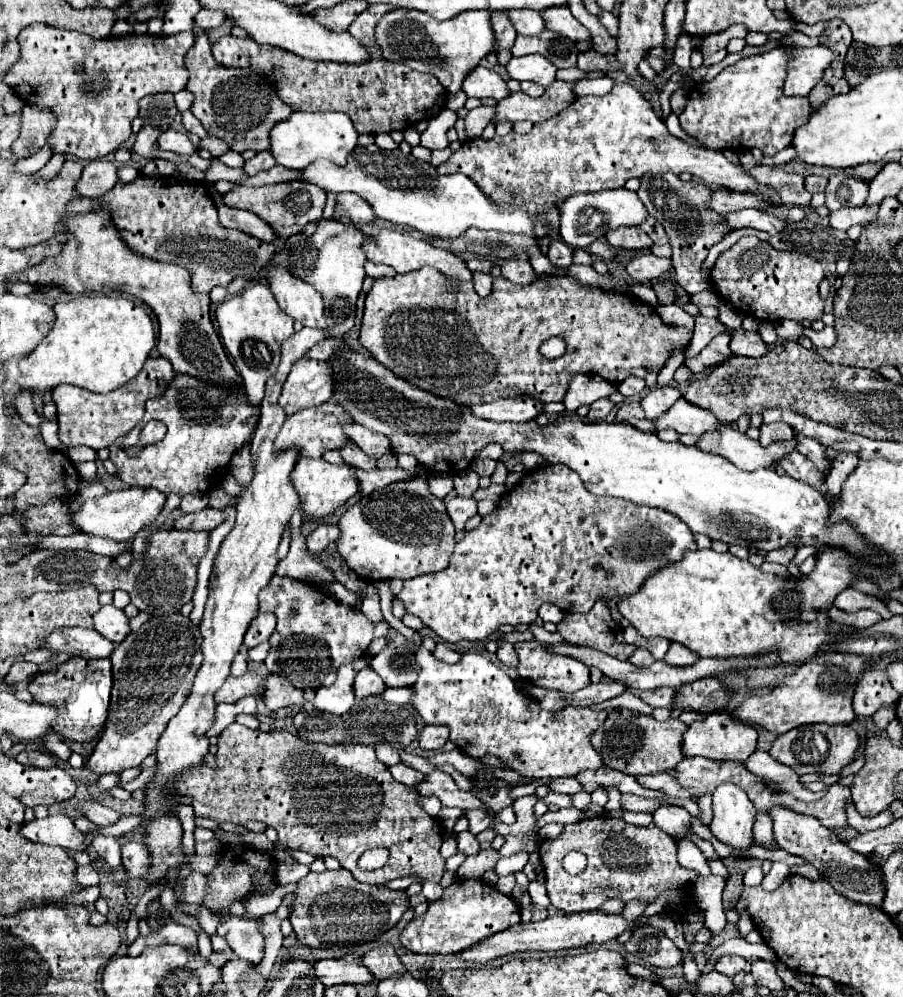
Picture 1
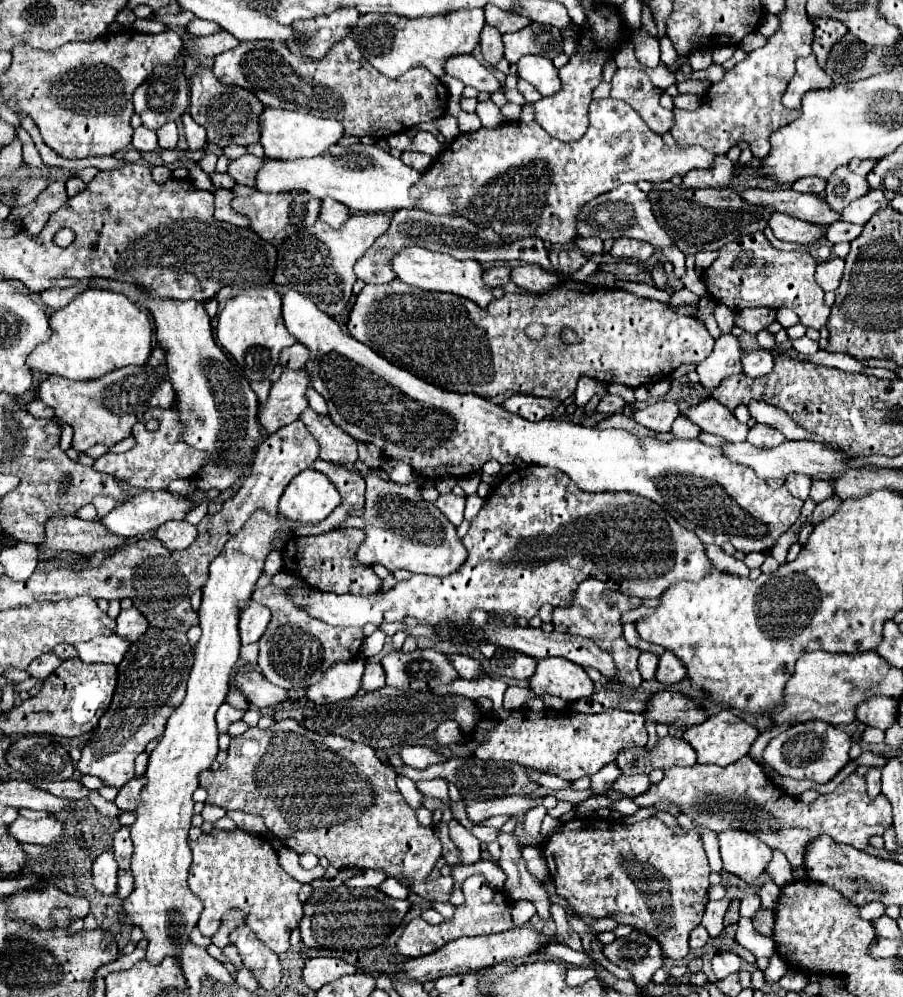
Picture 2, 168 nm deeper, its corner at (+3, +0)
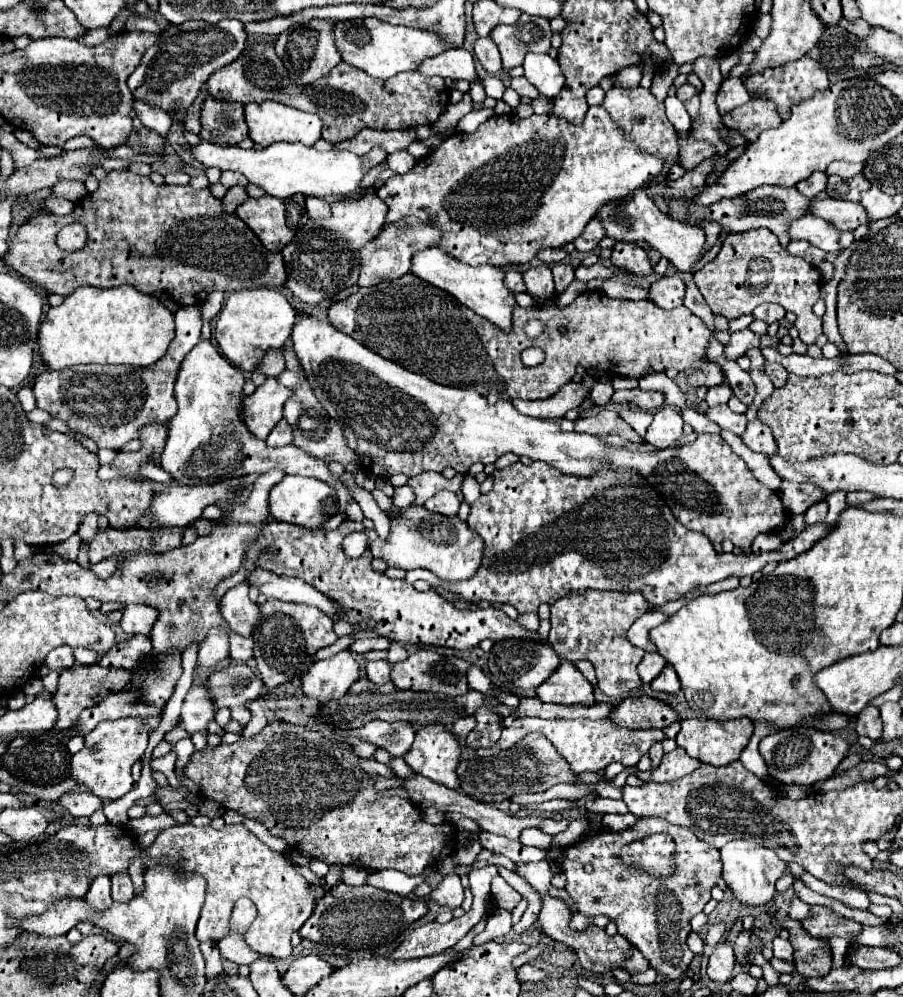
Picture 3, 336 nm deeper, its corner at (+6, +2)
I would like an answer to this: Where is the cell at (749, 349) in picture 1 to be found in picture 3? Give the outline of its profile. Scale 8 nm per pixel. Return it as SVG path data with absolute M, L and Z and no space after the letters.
M769 361L765 363L765 373L769 375L769 379L775 387L783 387L783 383L787 381L787 375L789 375L779 363L769 363Z

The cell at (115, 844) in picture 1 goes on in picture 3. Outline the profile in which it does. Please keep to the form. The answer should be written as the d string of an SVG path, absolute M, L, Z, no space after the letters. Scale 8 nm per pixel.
M109 875L95 877L95 881L91 883L89 893L85 895L85 899L89 901L89 905L95 911L103 911L103 909L111 907L113 899L111 899L111 881L109 881Z

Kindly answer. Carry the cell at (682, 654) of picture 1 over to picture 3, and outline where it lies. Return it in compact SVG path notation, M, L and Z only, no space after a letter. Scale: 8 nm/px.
M667 663L665 669L659 673L659 677L651 681L651 689L655 689L655 691L665 691L665 693L677 693L677 691L681 689L679 677L677 677L675 669L673 669L669 663Z

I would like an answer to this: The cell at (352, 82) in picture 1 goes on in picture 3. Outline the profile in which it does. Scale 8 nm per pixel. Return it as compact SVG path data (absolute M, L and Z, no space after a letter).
M257 43L245 49L237 61L217 69L207 81L207 91L217 99L239 101L243 105L277 101L315 113L325 123L323 139L333 143L351 139L367 127L379 131L399 131L415 125L433 125L449 105L449 89L441 77L427 77L421 71L405 71L383 81L365 75L365 71L355 69L345 61L331 69L327 77L315 81L315 85L293 85L293 79L287 75L273 43Z

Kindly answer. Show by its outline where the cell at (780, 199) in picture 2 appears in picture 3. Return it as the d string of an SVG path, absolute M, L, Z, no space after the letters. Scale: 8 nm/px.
M829 197L823 201L811 199L807 213L829 221L839 231L853 231L855 227L859 227L863 223L869 225L867 215L859 203L837 201L837 199L829 199Z

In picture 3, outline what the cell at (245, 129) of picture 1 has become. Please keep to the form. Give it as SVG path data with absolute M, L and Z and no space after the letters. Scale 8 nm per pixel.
M207 97L203 101L201 125L199 137L215 145L237 145L249 135L243 105L233 101L217 101L215 97Z

